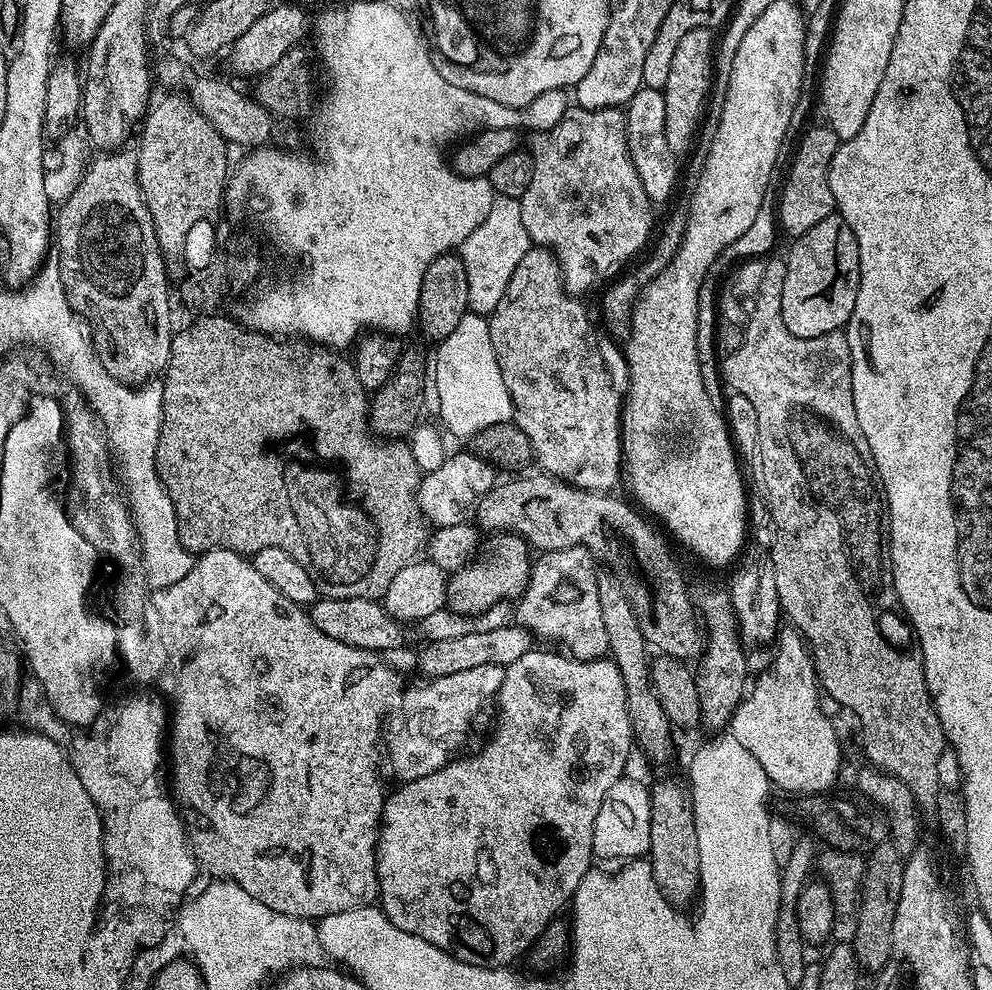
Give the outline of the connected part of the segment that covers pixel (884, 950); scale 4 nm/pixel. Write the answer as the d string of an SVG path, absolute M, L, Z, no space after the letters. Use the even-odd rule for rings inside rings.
M892 842L879 844L867 853L864 866L864 881L860 891L858 930L850 942L856 962L865 973L879 974L886 966L892 949L894 914L898 914L898 894L902 894L902 874L905 857Z

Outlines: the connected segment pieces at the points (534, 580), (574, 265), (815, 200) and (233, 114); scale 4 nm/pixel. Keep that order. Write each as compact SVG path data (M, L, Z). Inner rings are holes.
M580 546L541 553L533 563L530 582L516 606L519 623L539 639L555 640L559 645L570 640L570 644L576 644L573 659L603 659L609 653L609 639L599 607L597 571L595 557Z
M570 106L566 110L562 122L558 122L558 126L541 131L533 136L536 137L532 140L530 151L532 161L534 162L534 178L530 178L530 190L526 190L526 194L520 197L518 201L518 220L525 226L526 234L535 247L549 248L556 255L556 261L560 267L560 275L564 282L564 291L569 296L584 298L587 297L587 292L594 291L596 287L599 289L601 286L607 285L613 278L621 275L625 271L626 266L633 263L631 260L636 255L639 257L649 247L650 241L654 236L654 228L652 232L652 212L654 212L654 206L650 202L650 198L646 198L646 190L642 187L642 178L638 178L638 170L634 170L634 162L630 160L628 143L626 142L626 118L620 108L586 110L579 106Z
M827 126L812 128L800 140L796 148L796 157L788 168L788 177L784 180L784 189L778 199L778 224L781 229L789 232L789 237L795 238L806 234L813 226L818 226L822 218L836 212L834 194L830 194L830 162L838 150L841 141L834 130Z
M164 56L160 65L155 65L155 75L168 90L180 90L186 93L193 107L201 112L207 120L221 133L229 145L241 144L244 150L258 148L269 143L272 136L272 113L257 102L251 95L239 92L232 84L224 80L215 80L212 76L199 76L192 68L187 68L180 60L171 60Z

